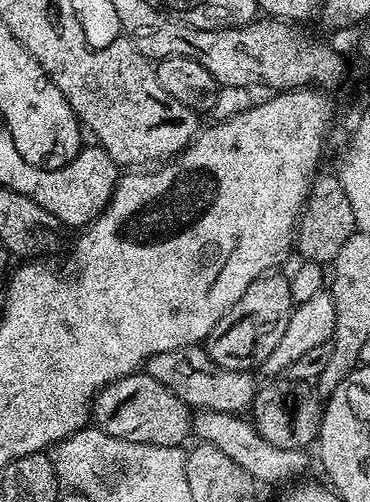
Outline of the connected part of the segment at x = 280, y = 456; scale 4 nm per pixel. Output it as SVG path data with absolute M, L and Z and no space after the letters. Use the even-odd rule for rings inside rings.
M197 409L192 416L192 434L198 436L200 442L214 444L214 448L219 448L225 456L230 456L230 460L234 460L234 464L238 464L238 468L242 468L242 472L250 475L257 484L263 482L268 486L276 486L279 482L288 484L297 476L307 475L304 473L308 470L308 458L304 450L278 448L270 444L270 440L259 434L247 417ZM295 474L300 475L295 476Z

